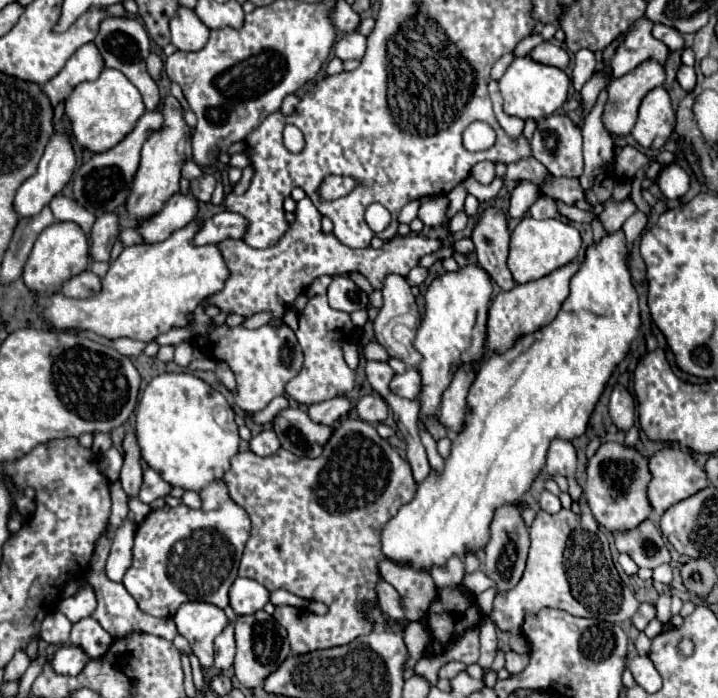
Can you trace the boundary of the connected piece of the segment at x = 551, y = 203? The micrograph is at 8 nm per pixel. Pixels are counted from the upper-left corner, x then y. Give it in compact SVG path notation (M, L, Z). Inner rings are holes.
M540 196L540 198L532 204L530 216L532 216L532 218L560 218L560 220L564 220L564 216L558 212L556 200L552 200L552 198L548 198L548 196Z

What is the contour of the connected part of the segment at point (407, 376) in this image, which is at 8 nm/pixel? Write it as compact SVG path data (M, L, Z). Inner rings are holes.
M408 368L404 374L396 374L390 382L390 390L402 398L416 400L420 392L420 374L416 368Z

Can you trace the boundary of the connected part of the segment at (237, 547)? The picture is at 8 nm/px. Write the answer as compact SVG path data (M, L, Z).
M218 480L206 486L206 490L200 490L202 506L198 510L188 508L184 504L166 510L152 510L146 520L138 526L134 536L134 548L132 548L132 566L128 568L122 584L126 590L134 596L140 610L144 610L150 616L172 616L182 602L198 600L198 602L210 602L218 608L226 608L230 598L228 590L238 578L238 566L240 556L246 546L246 540L250 536L250 518L242 506L238 506L228 490L226 482Z

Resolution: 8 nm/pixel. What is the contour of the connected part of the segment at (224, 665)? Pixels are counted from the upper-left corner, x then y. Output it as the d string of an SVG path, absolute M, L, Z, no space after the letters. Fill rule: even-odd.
M228 624L222 634L216 636L214 640L216 646L216 656L214 656L214 666L218 670L228 670L234 662L234 654L236 654L236 642L234 642L234 626Z

